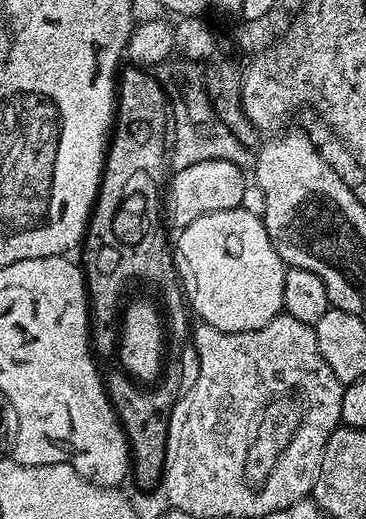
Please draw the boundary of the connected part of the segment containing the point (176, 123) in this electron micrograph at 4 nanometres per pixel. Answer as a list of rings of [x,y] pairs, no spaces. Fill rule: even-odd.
[[[174,55],[152,66],[151,72],[163,87],[171,110],[171,152],[167,165],[173,173],[183,171],[183,167],[191,167],[191,163],[201,163],[203,159],[223,159],[242,167],[254,164],[254,154],[246,145],[239,143],[233,130],[214,111],[205,90],[205,70],[198,62]]]

